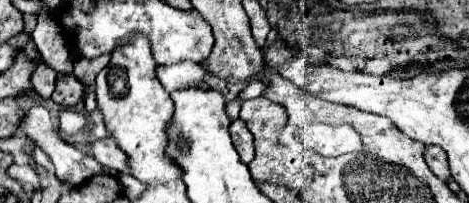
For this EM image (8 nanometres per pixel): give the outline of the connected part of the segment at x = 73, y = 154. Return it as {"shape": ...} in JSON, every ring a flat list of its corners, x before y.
{"shape":[[30,100,30,108,24,112,24,116,22,116,22,120,20,120,20,128,22,128,22,132,24,132,26,136,30,136,30,138,48,154,48,158,50,158,50,160,54,162,54,166,56,166,56,176,58,176,60,180,68,182,70,186,74,186,74,184,78,184,78,182,84,182,84,180,88,180,90,176,102,172,104,166,100,166,100,164,94,160,94,156,84,154,82,150,76,150,66,138,62,138,60,134,56,134,54,122,52,122,52,116,50,116,50,110,48,110,44,104]]}

